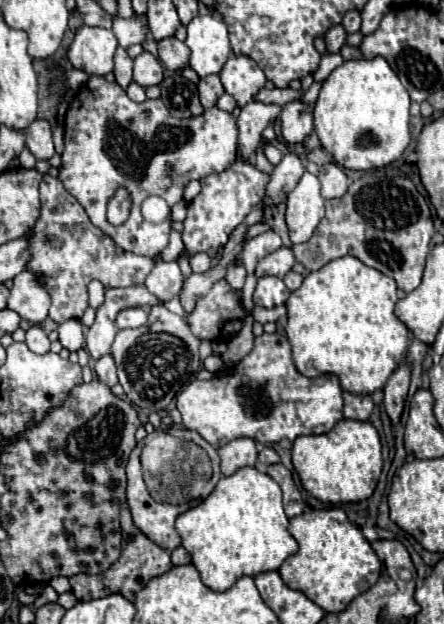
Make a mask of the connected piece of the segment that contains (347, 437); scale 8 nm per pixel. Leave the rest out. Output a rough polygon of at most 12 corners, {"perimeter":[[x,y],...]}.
{"perimeter":[[370,422],[300,436],[292,464],[326,504],[368,500],[382,472]]}

